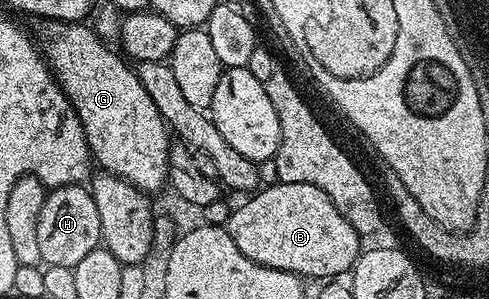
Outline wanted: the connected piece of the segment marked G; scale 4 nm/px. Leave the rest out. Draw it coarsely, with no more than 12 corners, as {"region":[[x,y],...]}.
{"region":[[41,19],[42,55],[93,161],[165,187],[170,129],[87,23]]}

